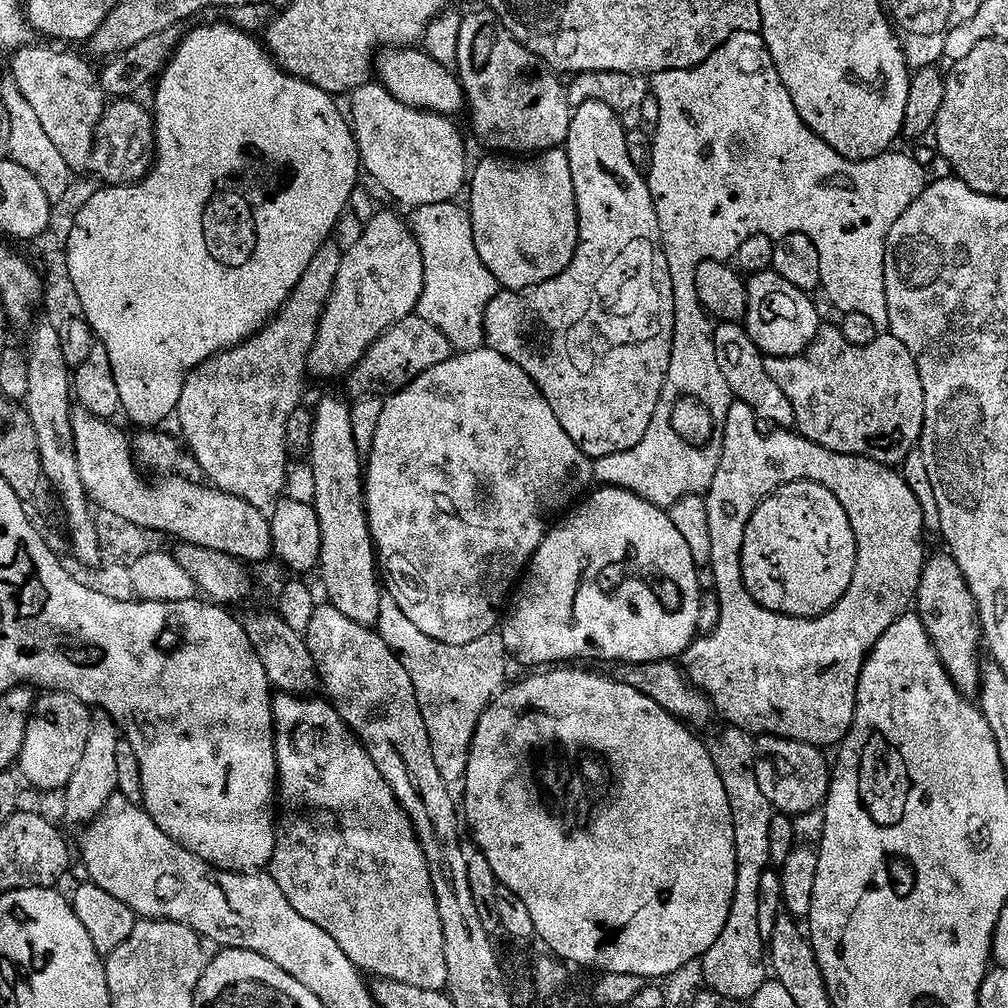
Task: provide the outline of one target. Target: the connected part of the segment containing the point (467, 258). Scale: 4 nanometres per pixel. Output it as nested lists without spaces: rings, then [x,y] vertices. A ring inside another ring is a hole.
[[[449,202],[411,209],[412,232],[424,263],[424,289],[415,315],[438,326],[456,352],[473,352],[485,347],[484,315],[496,297],[498,285],[478,252],[469,209],[458,205]]]

